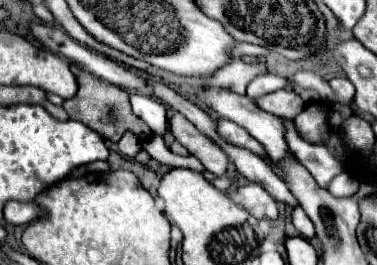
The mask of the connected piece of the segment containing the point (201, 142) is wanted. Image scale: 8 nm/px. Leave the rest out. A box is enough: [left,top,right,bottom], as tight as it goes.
[170,114,228,176]

